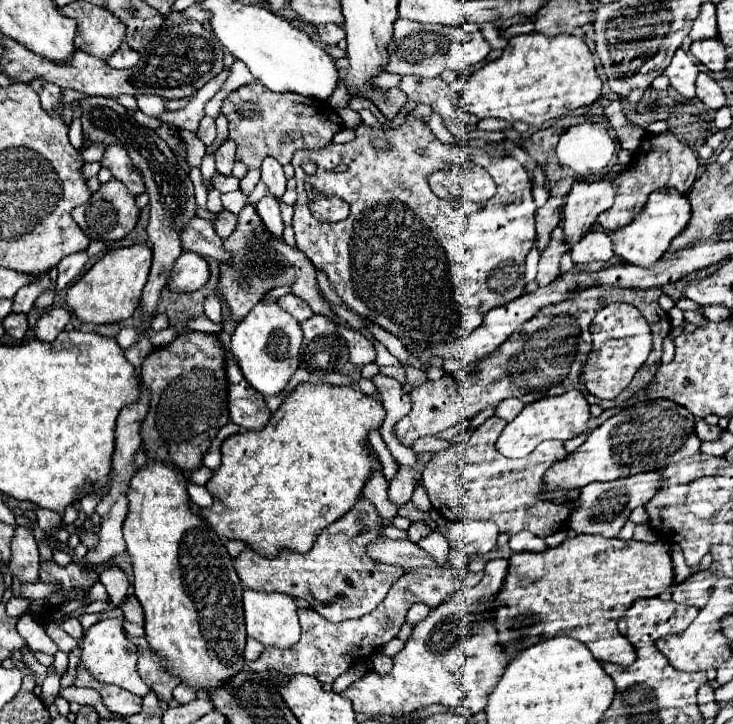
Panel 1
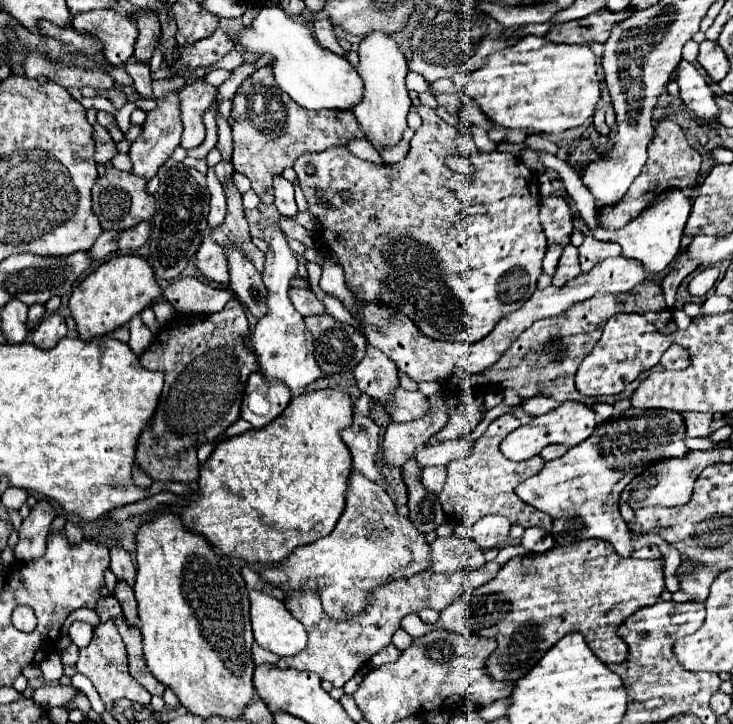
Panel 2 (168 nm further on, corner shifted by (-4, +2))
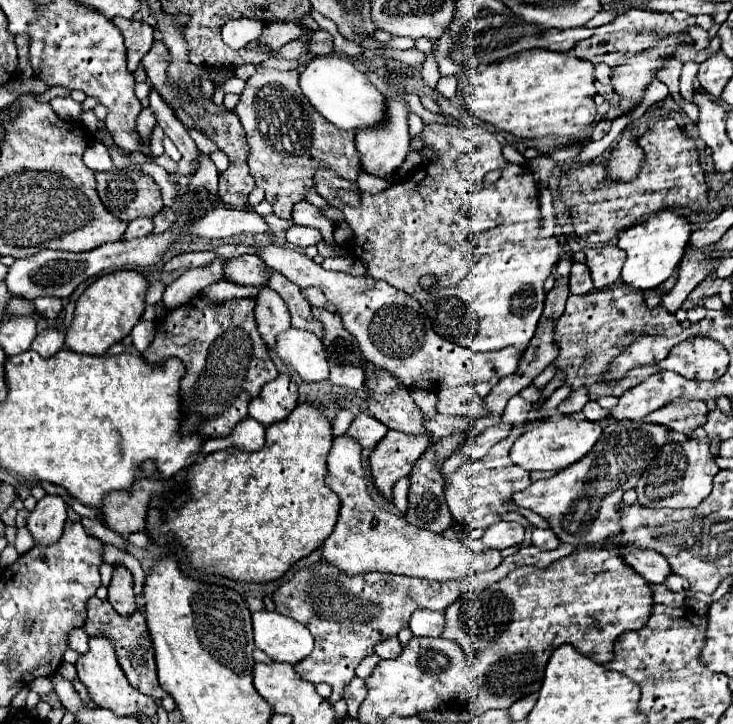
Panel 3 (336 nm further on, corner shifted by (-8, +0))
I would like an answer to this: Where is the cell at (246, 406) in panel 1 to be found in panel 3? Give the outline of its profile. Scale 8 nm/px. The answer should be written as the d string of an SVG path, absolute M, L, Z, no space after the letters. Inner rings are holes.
M287 374L263 386L259 398L249 404L249 416L269 426L283 420L297 406L297 384Z

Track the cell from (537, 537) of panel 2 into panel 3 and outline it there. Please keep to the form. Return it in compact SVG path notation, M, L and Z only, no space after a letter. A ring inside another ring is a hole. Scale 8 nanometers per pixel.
M533 528L531 540L533 540L533 546L537 546L541 550L555 550L559 546L559 538L549 528L545 528L545 530Z

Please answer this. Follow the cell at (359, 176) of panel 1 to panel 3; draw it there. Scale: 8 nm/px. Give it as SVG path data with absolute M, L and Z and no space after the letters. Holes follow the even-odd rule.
M427 124L423 130L423 140L425 146L437 152L437 158L425 162L413 178L399 182L377 196L363 192L363 204L357 208L347 206L337 194L339 190L357 190L357 184L341 180L333 170L317 172L315 190L331 206L345 214L345 222L355 234L355 238L347 244L351 256L365 264L371 278L381 278L413 296L429 314L433 330L439 336L477 352L513 346L523 354L543 312L543 282L549 278L553 266L565 253L573 251L570 246L562 247L555 238L537 240L539 190L535 178L525 166L509 164L503 158L499 140L493 132L451 124ZM495 168L503 168L503 176L495 184L485 184L485 174ZM425 274L431 274L439 280L429 290L419 286L419 278Z

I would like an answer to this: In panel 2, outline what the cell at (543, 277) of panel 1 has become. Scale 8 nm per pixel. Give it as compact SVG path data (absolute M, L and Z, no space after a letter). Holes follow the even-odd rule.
M567 244L567 248L563 248L563 254L559 258L559 264L557 264L557 270L553 274L553 286L563 286L567 280L575 278L581 274L581 268L579 268L579 254L577 254L577 248Z

